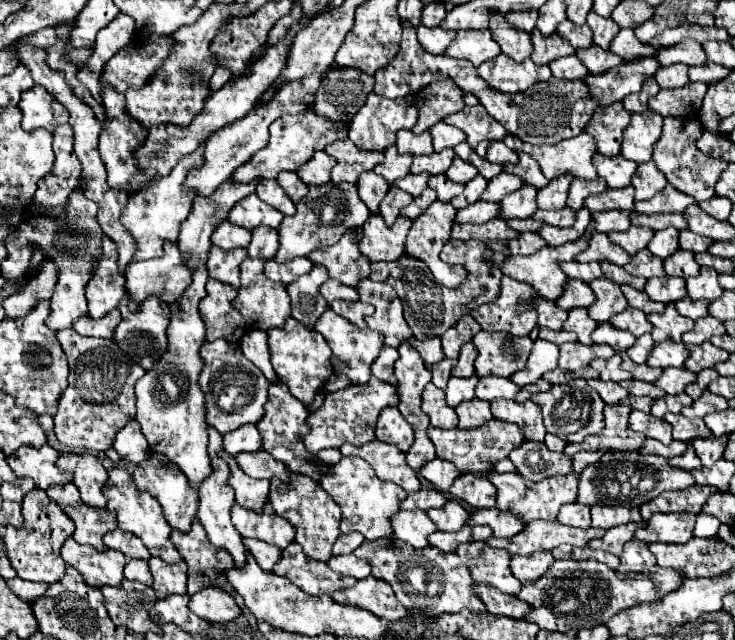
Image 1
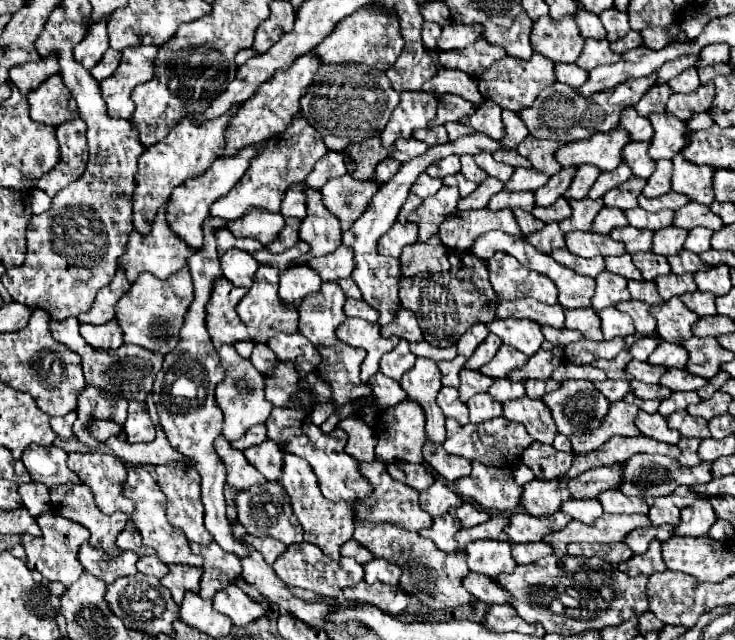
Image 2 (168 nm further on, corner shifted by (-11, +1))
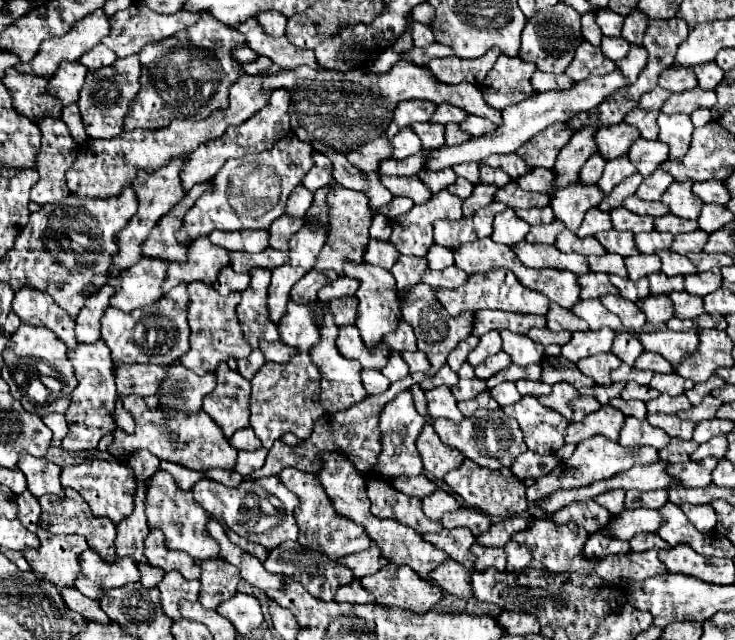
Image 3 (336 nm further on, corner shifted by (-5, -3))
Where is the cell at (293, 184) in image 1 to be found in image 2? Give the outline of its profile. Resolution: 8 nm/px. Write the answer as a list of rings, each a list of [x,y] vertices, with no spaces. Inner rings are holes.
[[[305,188],[303,194],[307,198],[307,216],[301,220],[299,238],[311,246],[307,258],[325,256],[341,244],[339,218],[325,208],[319,190]]]

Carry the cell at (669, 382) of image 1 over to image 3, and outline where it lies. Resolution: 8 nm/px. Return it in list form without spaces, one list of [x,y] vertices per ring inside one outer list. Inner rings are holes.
[[[673,372],[673,374],[655,374],[649,386],[655,388],[655,390],[659,390],[659,392],[663,392],[663,394],[677,396],[677,394],[683,394],[687,388],[691,388],[693,382],[681,378],[681,376],[677,376]]]

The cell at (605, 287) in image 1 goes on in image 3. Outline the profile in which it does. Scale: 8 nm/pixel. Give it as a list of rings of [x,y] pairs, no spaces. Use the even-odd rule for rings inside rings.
[[[587,272],[577,276],[577,284],[581,286],[581,298],[583,300],[595,300],[607,294],[617,294],[617,288],[611,286],[607,274],[597,274],[597,272]]]

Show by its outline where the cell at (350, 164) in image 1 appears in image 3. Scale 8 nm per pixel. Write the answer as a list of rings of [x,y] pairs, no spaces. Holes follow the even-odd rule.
[[[379,136],[377,140],[353,150],[347,158],[351,164],[357,164],[357,168],[361,168],[363,172],[373,172],[379,170],[381,160],[391,158],[393,148],[389,148],[389,140],[387,136]]]

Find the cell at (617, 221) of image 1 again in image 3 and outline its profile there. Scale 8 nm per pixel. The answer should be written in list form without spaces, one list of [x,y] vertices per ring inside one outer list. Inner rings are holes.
[[[591,208],[585,218],[583,218],[583,224],[579,226],[579,230],[575,232],[579,238],[585,238],[585,236],[593,236],[601,230],[611,230],[611,220],[609,220],[609,212],[601,212],[599,208]]]

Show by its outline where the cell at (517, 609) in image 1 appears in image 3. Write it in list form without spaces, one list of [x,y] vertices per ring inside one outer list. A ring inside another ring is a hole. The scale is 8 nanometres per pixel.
[[[445,560],[427,578],[429,578],[429,582],[443,588],[447,594],[453,594],[459,598],[473,596],[469,592],[469,570],[455,560]]]

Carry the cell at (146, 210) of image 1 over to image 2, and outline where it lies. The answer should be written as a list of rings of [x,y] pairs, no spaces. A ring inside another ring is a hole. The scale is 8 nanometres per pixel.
[[[165,204],[165,206],[159,208],[155,220],[151,222],[151,232],[149,234],[141,234],[137,230],[131,232],[127,252],[119,258],[119,266],[123,266],[123,270],[127,272],[129,282],[133,282],[141,272],[149,272],[149,274],[165,280],[167,276],[171,276],[173,272],[183,268],[191,254],[193,254],[193,248],[181,236],[177,236],[171,230],[171,226],[167,222],[167,204]]]

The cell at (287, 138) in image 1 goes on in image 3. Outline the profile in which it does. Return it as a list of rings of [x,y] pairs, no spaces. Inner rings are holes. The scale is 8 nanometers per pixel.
[[[291,134],[285,136],[285,140],[279,140],[269,152],[261,154],[263,162],[257,156],[247,156],[245,160],[229,160],[225,168],[221,168],[221,172],[217,172],[217,176],[211,180],[213,190],[199,196],[193,208],[189,208],[185,214],[183,226],[177,232],[177,240],[181,244],[191,244],[195,238],[209,236],[213,230],[267,230],[269,224],[285,212],[287,196],[297,184],[301,184],[303,176],[313,166],[311,152],[313,148],[309,148],[309,144],[297,140],[297,136]]]

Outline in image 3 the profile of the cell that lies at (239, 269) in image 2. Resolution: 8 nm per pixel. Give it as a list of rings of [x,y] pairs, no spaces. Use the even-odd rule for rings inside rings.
[[[229,266],[221,268],[217,280],[213,282],[213,288],[223,296],[227,296],[231,292],[243,292],[247,286],[249,286],[249,274],[237,274]]]

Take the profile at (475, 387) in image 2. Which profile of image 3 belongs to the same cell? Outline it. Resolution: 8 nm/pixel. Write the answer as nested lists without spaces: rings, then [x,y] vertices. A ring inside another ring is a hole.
[[[465,362],[459,372],[459,382],[451,388],[453,390],[453,396],[457,400],[469,400],[469,398],[475,398],[479,392],[485,390],[485,382],[479,380],[475,374],[473,374],[473,366],[469,362]]]

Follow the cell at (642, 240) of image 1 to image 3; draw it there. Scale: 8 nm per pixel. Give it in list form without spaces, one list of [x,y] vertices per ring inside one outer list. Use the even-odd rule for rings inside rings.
[[[607,230],[607,232],[597,232],[595,238],[603,244],[607,252],[615,252],[621,256],[633,256],[637,254],[637,246],[633,244],[633,234],[631,232],[617,232],[617,230]]]

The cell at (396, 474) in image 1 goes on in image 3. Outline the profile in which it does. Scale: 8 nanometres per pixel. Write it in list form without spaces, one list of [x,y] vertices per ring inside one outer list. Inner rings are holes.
[[[419,474],[413,478],[395,478],[393,488],[407,494],[407,496],[425,498],[437,490],[437,484],[433,480],[429,480],[425,474]]]

